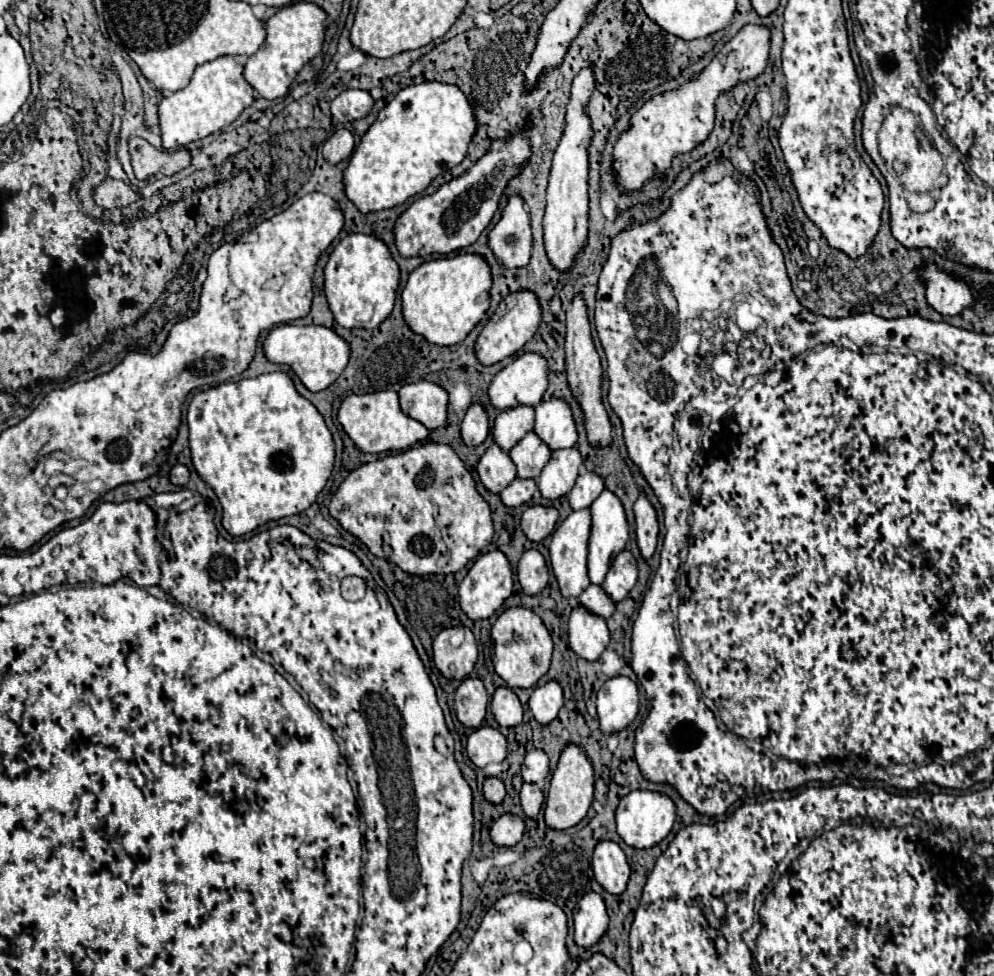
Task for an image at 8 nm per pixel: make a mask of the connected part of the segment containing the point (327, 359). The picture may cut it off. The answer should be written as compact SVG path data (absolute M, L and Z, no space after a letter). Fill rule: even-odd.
M284 324L268 334L264 342L264 354L268 356L270 362L290 366L310 392L320 392L336 382L336 378L346 368L352 350L350 344L342 336L338 336L332 328Z

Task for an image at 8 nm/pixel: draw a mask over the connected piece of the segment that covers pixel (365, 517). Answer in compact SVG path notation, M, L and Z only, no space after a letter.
M420 444L404 452L362 464L334 492L330 514L360 538L368 550L384 560L398 564L408 574L454 574L470 560L478 558L482 548L492 542L492 514L488 502L478 492L478 482L448 444Z

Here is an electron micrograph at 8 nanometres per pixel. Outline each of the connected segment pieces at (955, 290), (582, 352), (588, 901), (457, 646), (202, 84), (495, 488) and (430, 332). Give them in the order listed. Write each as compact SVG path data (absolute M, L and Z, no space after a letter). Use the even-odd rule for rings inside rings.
M936 264L922 268L922 280L926 282L926 300L944 316L958 316L978 298L966 282L950 274L942 274Z
M576 294L568 312L566 312L566 374L568 384L574 398L582 404L586 414L586 428L590 434L590 442L612 442L610 438L610 418L602 404L602 366L600 356L594 348L590 322L588 322L588 308L584 304L584 296Z
M588 892L582 896L574 910L574 940L578 946L590 948L594 946L608 928L608 914L604 906L604 898L596 892Z
M444 628L434 638L434 662L446 678L464 680L478 658L476 640L470 628ZM456 632L466 632L462 640L454 638Z
M220 56L200 64L186 88L166 96L160 102L160 128L164 148L176 150L230 126L242 114L242 110L254 102L254 88L244 80L242 72L244 66L236 62L234 56Z
M496 442L480 458L476 472L480 482L494 494L500 494L516 478L516 466L512 458Z
M456 254L422 262L408 278L402 292L402 312L416 334L438 346L462 342L470 330L486 316L490 306L492 270L480 254Z

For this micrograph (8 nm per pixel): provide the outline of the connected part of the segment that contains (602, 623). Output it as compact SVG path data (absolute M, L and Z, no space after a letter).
M580 604L574 606L568 618L568 640L570 648L584 660L598 660L610 640L606 620Z

